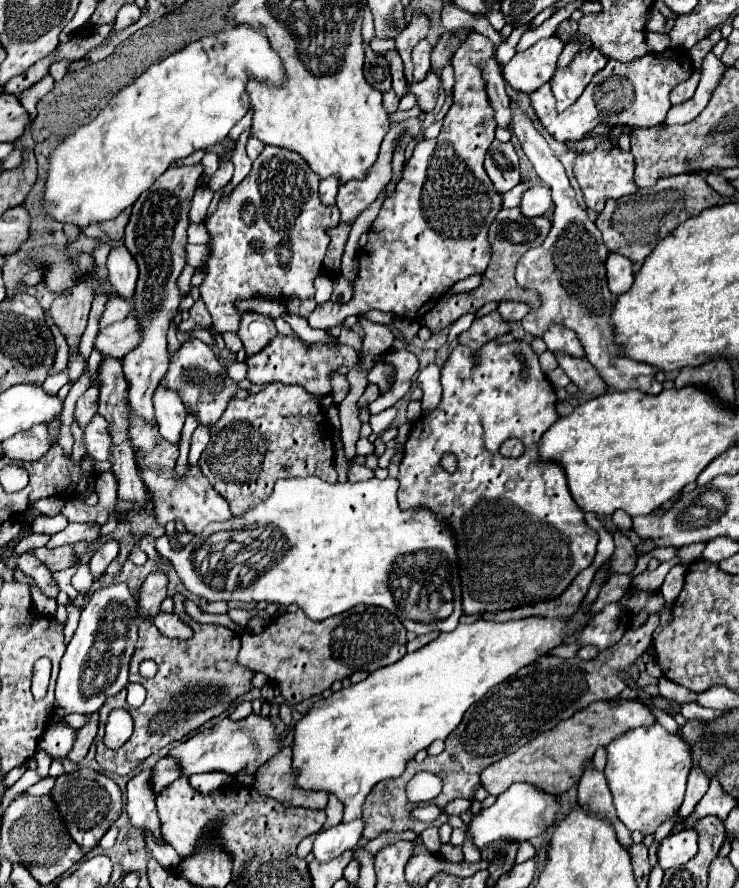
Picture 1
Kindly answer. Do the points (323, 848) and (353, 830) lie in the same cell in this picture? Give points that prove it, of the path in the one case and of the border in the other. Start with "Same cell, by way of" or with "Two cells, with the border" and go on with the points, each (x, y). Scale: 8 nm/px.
Same cell, by way of (338, 838)

